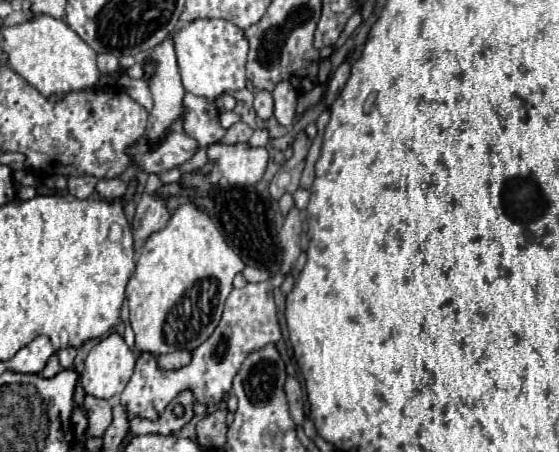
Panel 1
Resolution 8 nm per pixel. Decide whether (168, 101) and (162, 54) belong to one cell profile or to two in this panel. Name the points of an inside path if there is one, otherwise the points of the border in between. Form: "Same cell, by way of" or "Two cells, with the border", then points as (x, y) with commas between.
Same cell, by way of (164, 75)

